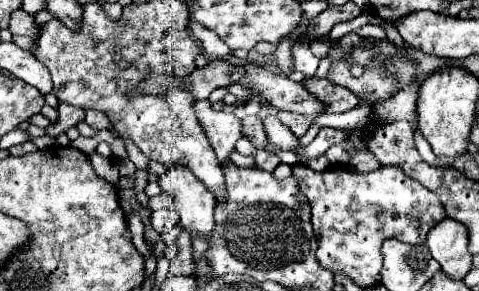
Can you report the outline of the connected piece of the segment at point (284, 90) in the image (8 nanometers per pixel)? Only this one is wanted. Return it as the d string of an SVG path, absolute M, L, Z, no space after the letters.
M252 64L252 70L248 70L248 78L242 84L246 84L252 94L258 92L270 106L278 110L320 116L326 108L326 104L312 96L302 82L294 82L284 74L272 74L256 64Z

